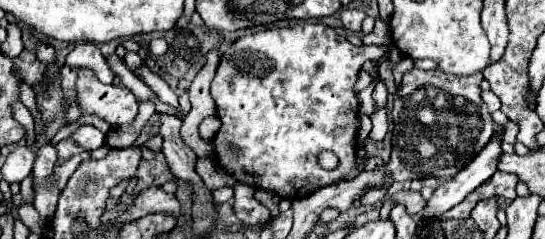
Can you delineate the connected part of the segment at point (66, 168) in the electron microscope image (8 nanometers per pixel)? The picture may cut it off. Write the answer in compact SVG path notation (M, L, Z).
M82 152L82 154L72 156L70 160L66 160L62 166L56 166L54 178L56 178L56 184L58 184L58 188L60 188L60 190L64 188L64 184L68 182L68 178L76 172L76 168L80 166L80 160L88 160L88 158L90 158L90 154L88 154L88 152Z

